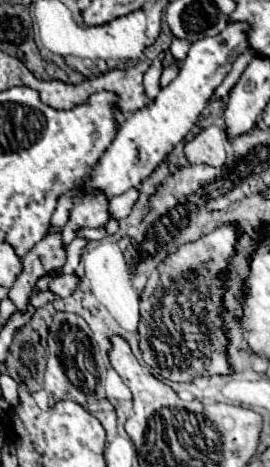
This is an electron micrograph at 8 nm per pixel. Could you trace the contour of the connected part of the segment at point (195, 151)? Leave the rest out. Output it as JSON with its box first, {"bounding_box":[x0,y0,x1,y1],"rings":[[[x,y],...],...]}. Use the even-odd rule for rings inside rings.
{"bounding_box":[184,135,226,167],"rings":[[[196,135],[184,147],[184,153],[190,163],[222,167],[226,163],[224,143],[226,143],[226,135]]]}

